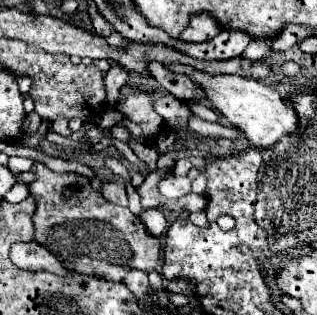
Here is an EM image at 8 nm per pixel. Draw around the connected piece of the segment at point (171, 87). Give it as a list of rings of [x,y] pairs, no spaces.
[[[156,63],[150,65],[150,71],[152,71],[152,75],[158,79],[158,83],[162,85],[162,89],[166,89],[168,93],[172,93],[172,95],[178,97],[178,99],[192,101],[192,99],[204,99],[204,97],[206,97],[204,87],[198,85],[198,83],[194,83],[194,81],[192,81],[190,77],[186,77],[186,75],[166,71],[162,65],[156,65]]]

